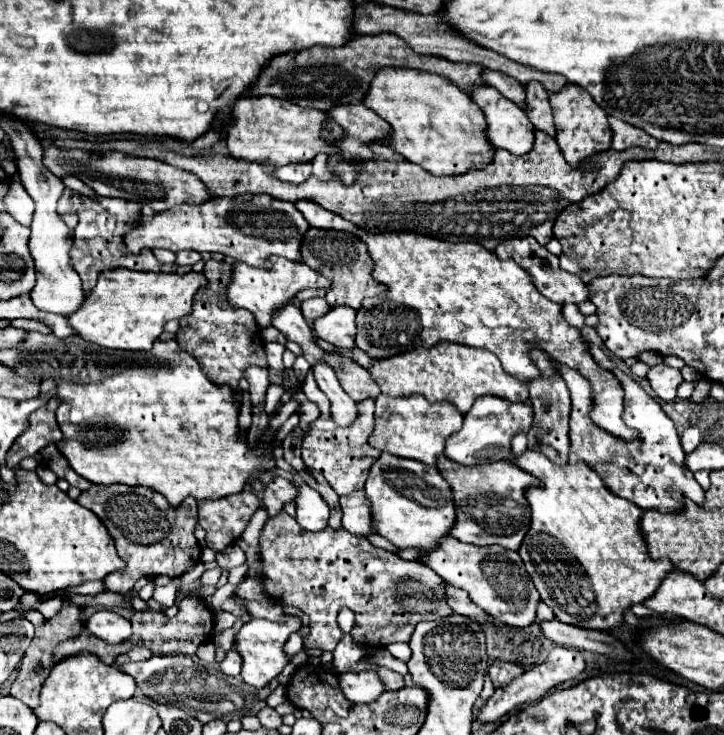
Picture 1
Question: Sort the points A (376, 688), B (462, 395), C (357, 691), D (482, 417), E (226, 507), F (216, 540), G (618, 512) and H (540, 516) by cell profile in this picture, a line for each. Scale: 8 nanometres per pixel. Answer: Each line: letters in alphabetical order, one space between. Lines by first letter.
A C
B
D
E F
G H

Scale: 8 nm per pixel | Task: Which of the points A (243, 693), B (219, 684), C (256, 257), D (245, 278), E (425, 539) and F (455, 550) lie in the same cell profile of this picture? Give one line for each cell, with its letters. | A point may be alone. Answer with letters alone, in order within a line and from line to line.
A B
C
D
E
F

